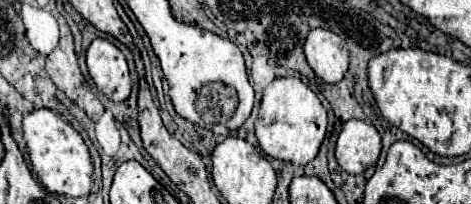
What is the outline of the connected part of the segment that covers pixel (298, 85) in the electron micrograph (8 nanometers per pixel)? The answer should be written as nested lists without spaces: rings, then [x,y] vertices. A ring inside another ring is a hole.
[[[280,77],[264,89],[254,129],[262,153],[304,167],[318,155],[318,149],[324,141],[326,109],[322,107],[316,93],[298,77]]]

